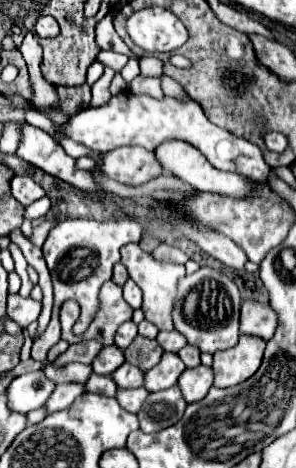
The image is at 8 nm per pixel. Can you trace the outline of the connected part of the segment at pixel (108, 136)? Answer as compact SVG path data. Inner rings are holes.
M122 91L120 95L114 95L106 105L84 109L74 115L66 123L66 135L100 153L112 151L122 145L140 145L148 151L154 151L160 143L164 143L164 139L180 139L202 151L202 155L220 171L242 173L256 183L264 183L270 173L270 165L264 161L262 149L258 145L210 123L202 107L190 97L184 97L182 101L172 97L152 99L148 95L132 95L130 91Z

